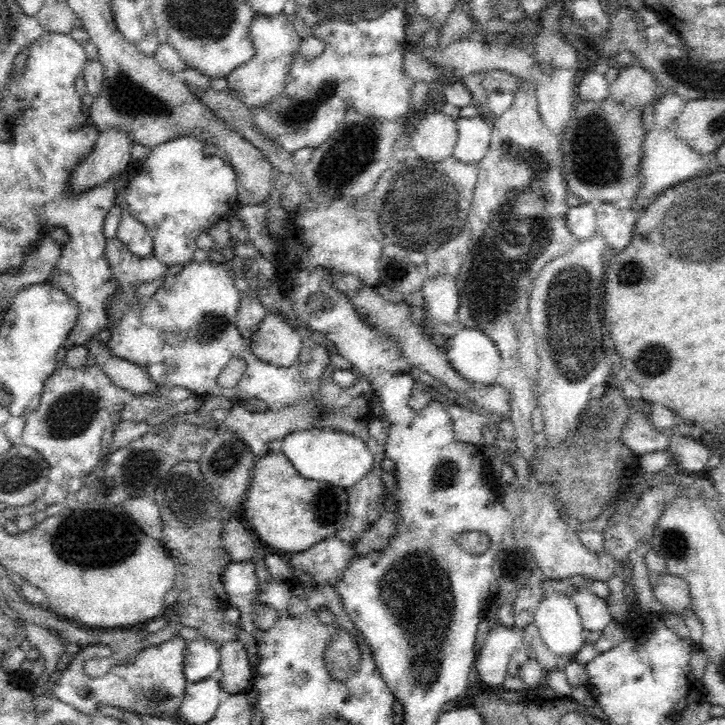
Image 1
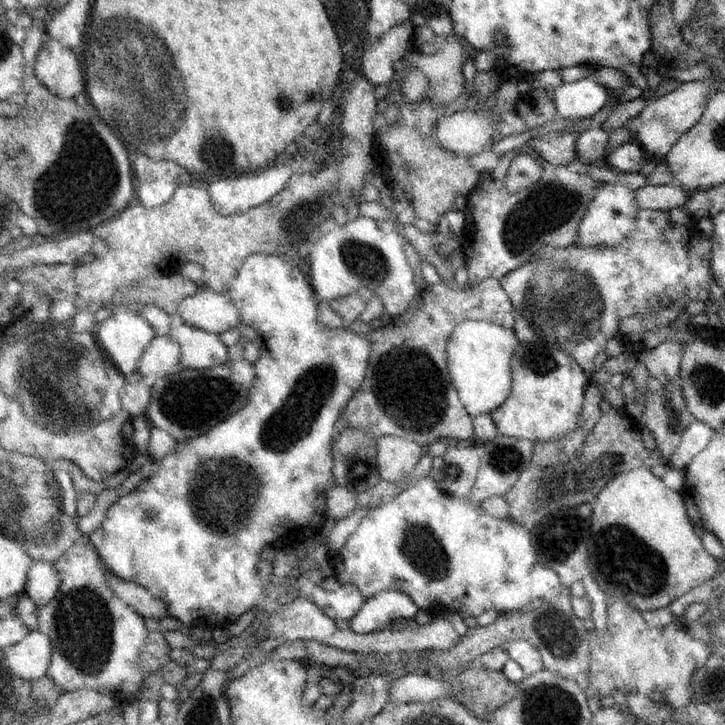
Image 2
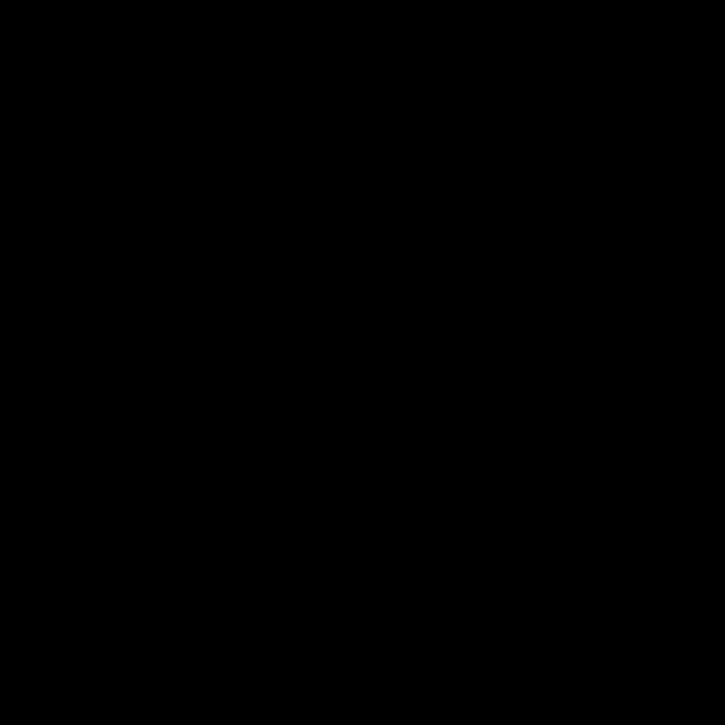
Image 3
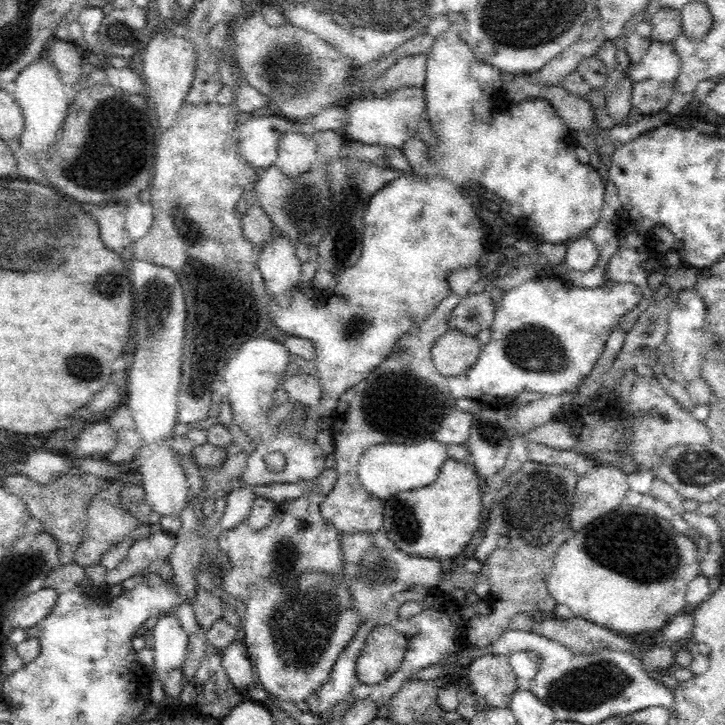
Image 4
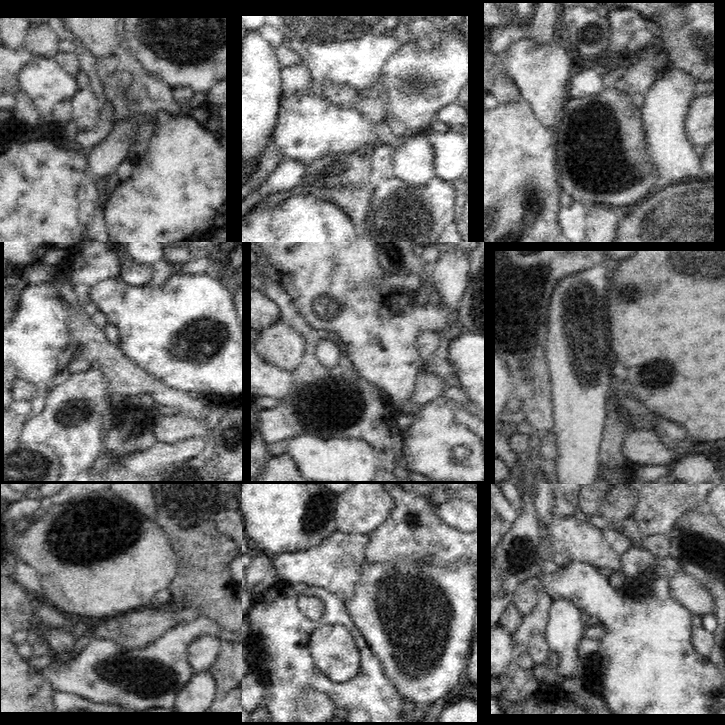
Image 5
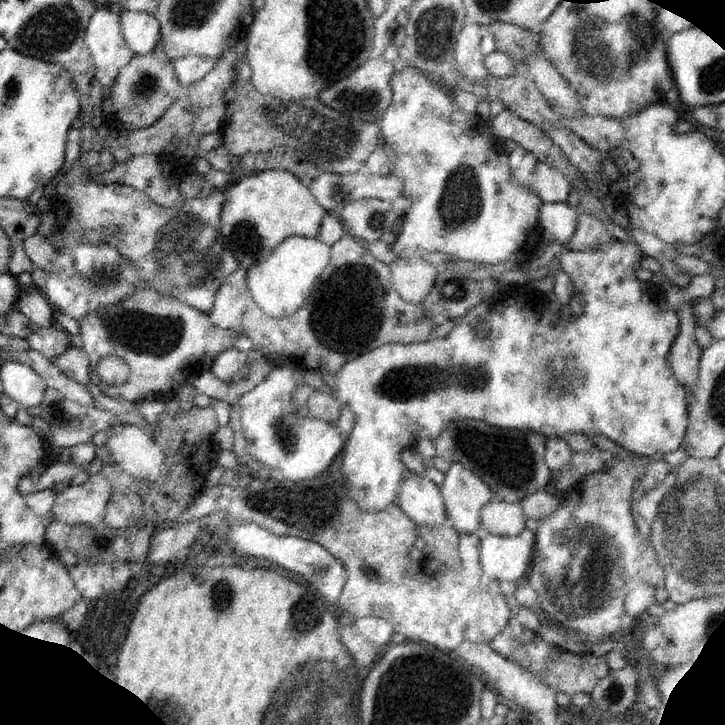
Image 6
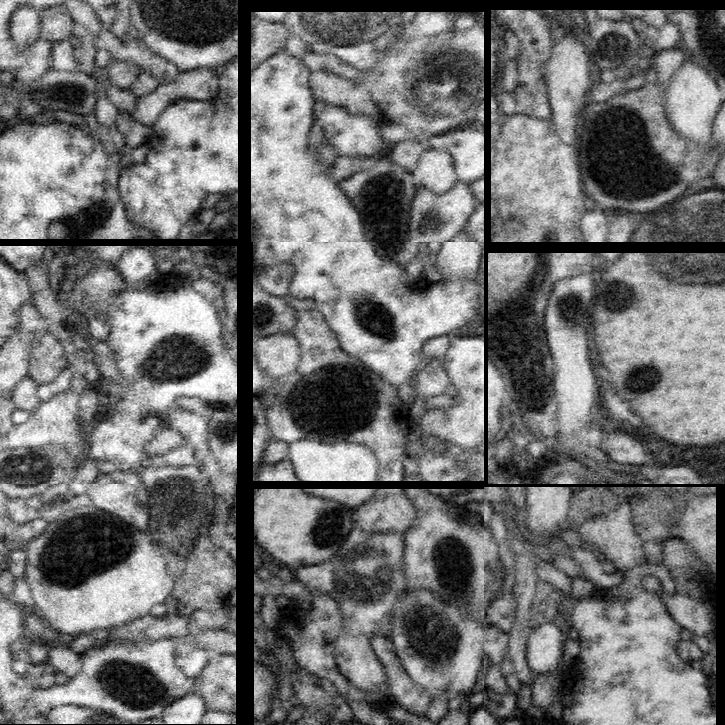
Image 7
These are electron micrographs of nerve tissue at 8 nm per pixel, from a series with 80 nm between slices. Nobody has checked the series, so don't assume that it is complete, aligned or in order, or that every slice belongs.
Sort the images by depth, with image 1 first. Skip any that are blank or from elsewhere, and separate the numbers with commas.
1, 5, 4, 7, 6, 2

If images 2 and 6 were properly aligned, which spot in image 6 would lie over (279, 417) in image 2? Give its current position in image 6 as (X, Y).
(459, 388)

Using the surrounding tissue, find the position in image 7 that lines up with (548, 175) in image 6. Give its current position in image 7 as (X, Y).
(102, 299)

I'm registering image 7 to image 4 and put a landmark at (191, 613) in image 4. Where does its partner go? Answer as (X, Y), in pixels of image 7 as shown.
(524, 616)

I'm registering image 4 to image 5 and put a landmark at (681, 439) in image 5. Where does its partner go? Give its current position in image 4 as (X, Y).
(54, 431)

